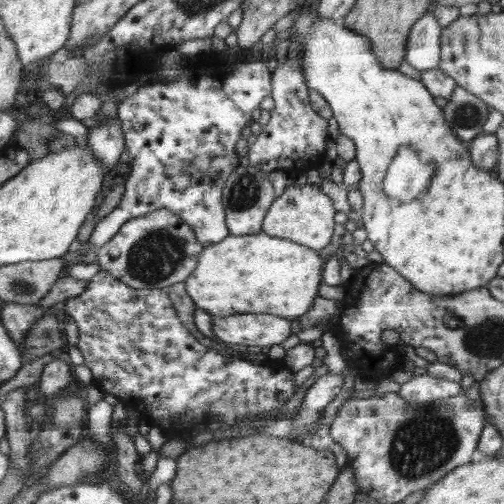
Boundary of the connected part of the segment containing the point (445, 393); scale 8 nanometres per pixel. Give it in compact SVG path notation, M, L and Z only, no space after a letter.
M434 376L414 377L406 384L402 384L397 393L410 404L428 404L435 400L450 398L462 392L459 382L452 382L444 378L434 378Z

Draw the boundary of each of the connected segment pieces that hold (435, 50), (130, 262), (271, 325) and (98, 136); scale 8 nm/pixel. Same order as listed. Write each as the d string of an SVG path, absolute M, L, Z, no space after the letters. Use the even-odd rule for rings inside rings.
M432 12L422 16L413 25L413 32L410 33L406 64L420 71L438 67L441 30L440 23Z
M158 209L144 217L136 217L122 225L120 232L113 240L106 242L98 249L100 268L109 271L114 278L121 279L135 289L166 289L176 282L185 282L192 276L198 254L202 254L204 246L198 242L196 232L189 223L182 221L174 211Z
M238 314L228 318L211 316L212 335L234 345L272 347L292 334L290 320L270 314Z
M118 116L112 120L100 120L97 127L88 129L87 137L87 144L92 148L92 154L98 156L98 162L102 162L106 170L112 170L125 150L125 132Z

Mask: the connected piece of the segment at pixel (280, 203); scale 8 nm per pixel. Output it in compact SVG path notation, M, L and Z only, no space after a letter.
M292 184L284 189L282 195L273 202L272 208L266 213L263 233L276 238L288 239L310 247L312 250L322 250L330 244L334 230L334 208L328 196L324 196L316 185L299 186Z

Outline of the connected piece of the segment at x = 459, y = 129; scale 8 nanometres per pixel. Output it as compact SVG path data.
M456 86L444 110L454 134L471 142L484 129L492 109L472 91Z

